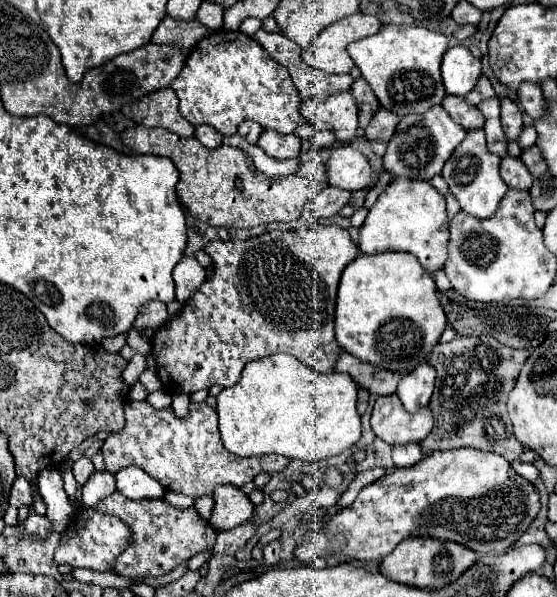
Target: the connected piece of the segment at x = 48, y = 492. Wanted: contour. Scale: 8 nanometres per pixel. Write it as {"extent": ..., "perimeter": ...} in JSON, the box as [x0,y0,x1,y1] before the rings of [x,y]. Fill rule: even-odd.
{"extent":[37,469,83,535],"perimeter":[[[43,469],[43,473],[39,473],[37,477],[37,487],[47,507],[45,517],[51,523],[51,531],[61,535],[83,508],[83,503],[82,506],[74,506],[76,501],[69,499],[69,495],[63,489],[59,469]]]}

